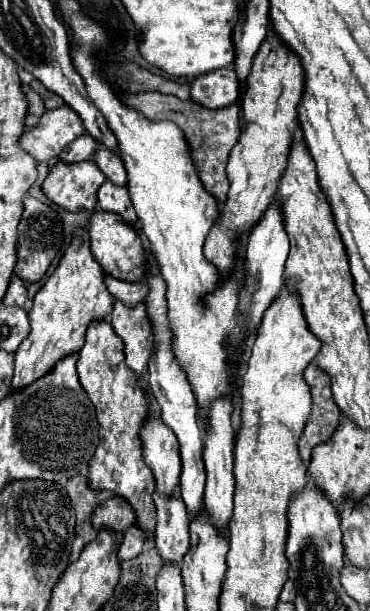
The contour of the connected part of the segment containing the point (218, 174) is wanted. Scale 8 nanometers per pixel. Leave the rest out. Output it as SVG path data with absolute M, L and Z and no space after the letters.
M117 92L117 96L121 98L121 102L125 106L141 112L145 118L149 118L149 120L171 120L183 130L203 188L211 196L215 196L219 204L223 204L227 190L229 190L229 182L225 176L227 156L229 156L229 148L233 148L235 140L239 138L239 106L231 104L225 108L209 110L209 108L201 108L199 104L193 104L189 100L179 100L177 96L167 96L167 94L159 94L159 92L137 92L137 94Z

